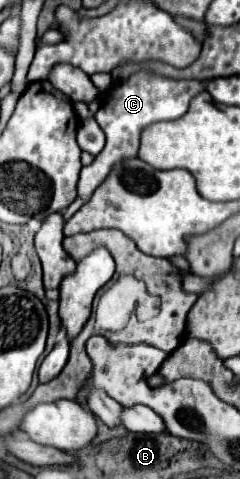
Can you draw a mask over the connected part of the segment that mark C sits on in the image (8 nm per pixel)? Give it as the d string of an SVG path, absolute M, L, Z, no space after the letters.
M138 72L130 76L130 80L114 86L112 96L108 98L106 104L100 106L100 110L94 116L106 134L106 146L90 166L82 168L78 182L78 198L88 200L92 192L102 184L102 180L110 174L110 168L118 160L138 154L142 128L146 128L152 122L180 118L188 110L190 100L202 90L204 84L198 80L164 80L164 76L150 76L148 72Z

